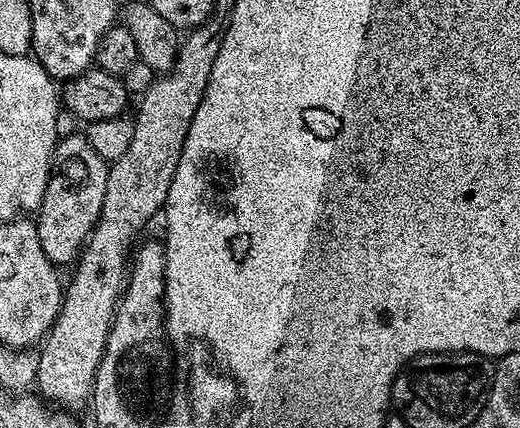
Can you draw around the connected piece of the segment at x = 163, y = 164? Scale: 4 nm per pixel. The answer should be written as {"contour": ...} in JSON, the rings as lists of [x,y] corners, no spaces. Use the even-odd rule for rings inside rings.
{"contour":[[[211,16],[201,26],[193,27],[181,39],[174,67],[165,71],[161,76],[155,77],[154,83],[137,99],[138,114],[133,115],[132,145],[124,157],[116,160],[110,166],[108,188],[104,192],[102,216],[94,225],[94,230],[73,267],[73,269],[75,268],[74,283],[71,286],[69,283],[65,287],[58,319],[50,327],[50,333],[41,343],[38,354],[37,393],[42,396],[50,394],[49,401],[58,402],[54,404],[67,412],[78,412],[85,402],[87,405],[91,401],[94,392],[94,378],[98,374],[98,366],[106,352],[110,323],[114,321],[120,293],[124,288],[124,275],[128,270],[126,252],[142,225],[157,210],[159,213],[166,205],[168,188],[172,184],[172,176],[176,176],[176,164],[180,164],[180,152],[184,152],[184,140],[188,136],[188,128],[192,128],[192,116],[196,116],[196,108],[200,108],[200,100],[204,100],[204,88],[208,88],[208,80],[212,76],[212,64],[216,64],[216,52],[220,52],[220,44],[225,34],[226,26],[223,19],[221,22],[218,16]]]}

